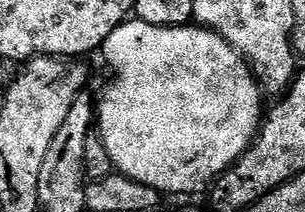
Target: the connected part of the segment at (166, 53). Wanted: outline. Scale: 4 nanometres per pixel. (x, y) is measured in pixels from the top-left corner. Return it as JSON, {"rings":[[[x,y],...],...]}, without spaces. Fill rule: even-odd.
{"rings":[[[128,19],[111,32],[109,39],[103,42],[101,50],[102,56],[107,56],[107,65],[111,68],[111,73],[115,78],[108,83],[103,98],[98,98],[97,101],[97,134],[103,141],[114,168],[120,174],[135,180],[138,184],[148,185],[163,195],[166,193],[195,193],[202,185],[210,186],[215,178],[220,177],[229,166],[234,165],[246,153],[265,120],[265,109],[263,113],[265,93],[259,82],[255,80],[251,66],[243,60],[240,53],[227,40],[214,33],[212,29],[191,28],[190,24],[150,25],[138,19]]]}

